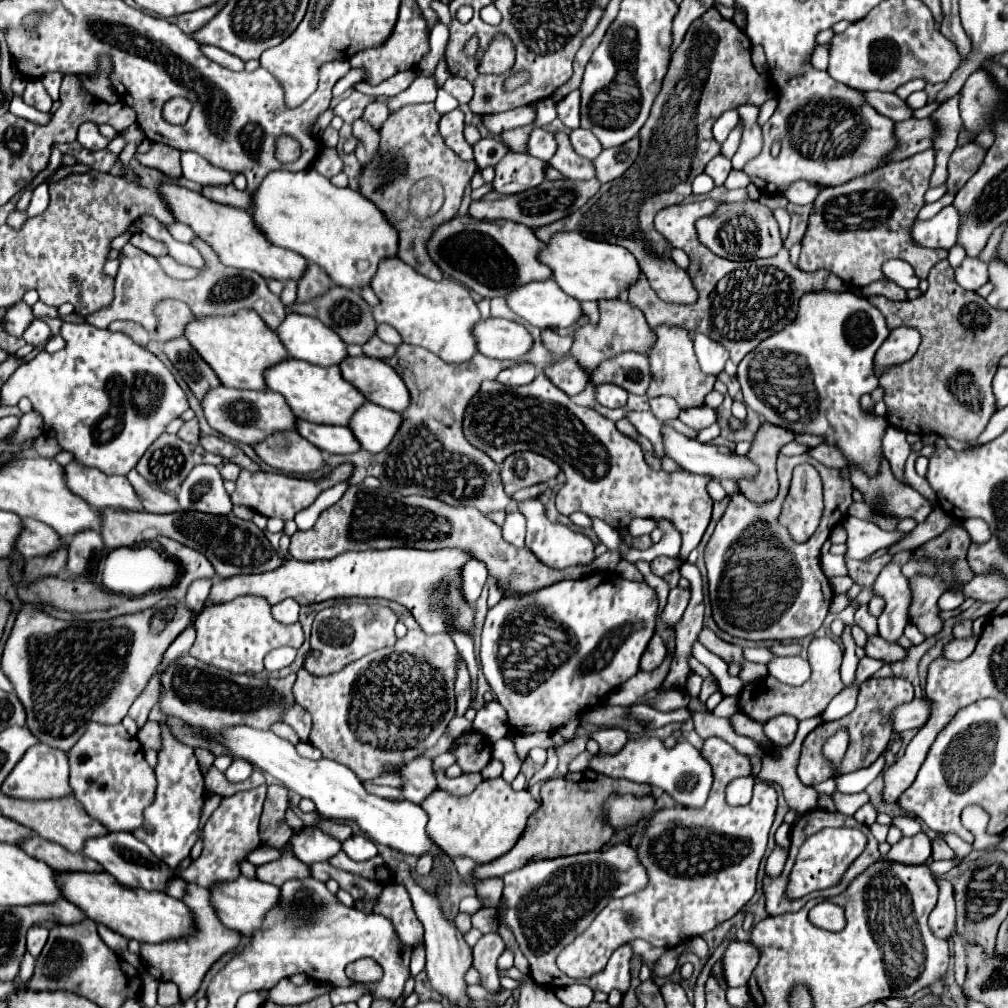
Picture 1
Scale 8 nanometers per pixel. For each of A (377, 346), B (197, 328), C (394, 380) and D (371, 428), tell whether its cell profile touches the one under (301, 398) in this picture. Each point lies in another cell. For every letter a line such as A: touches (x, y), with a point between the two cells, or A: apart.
A: apart
B: touches (271, 367)
C: touches (352, 384)
D: touches (356, 411)

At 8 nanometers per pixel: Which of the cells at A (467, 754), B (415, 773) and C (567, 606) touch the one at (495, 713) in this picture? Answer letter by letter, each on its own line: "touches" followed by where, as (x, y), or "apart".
A: touches (483, 734)
B: apart
C: touches (506, 713)

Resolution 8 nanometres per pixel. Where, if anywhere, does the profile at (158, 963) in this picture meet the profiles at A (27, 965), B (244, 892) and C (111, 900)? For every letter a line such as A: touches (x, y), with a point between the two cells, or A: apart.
A: apart
B: touches (220, 918)
C: touches (177, 939)

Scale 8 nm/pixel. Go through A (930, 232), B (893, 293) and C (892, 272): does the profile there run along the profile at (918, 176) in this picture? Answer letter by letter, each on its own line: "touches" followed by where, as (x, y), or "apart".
A: touches (921, 244)
B: touches (879, 280)
C: touches (900, 259)

